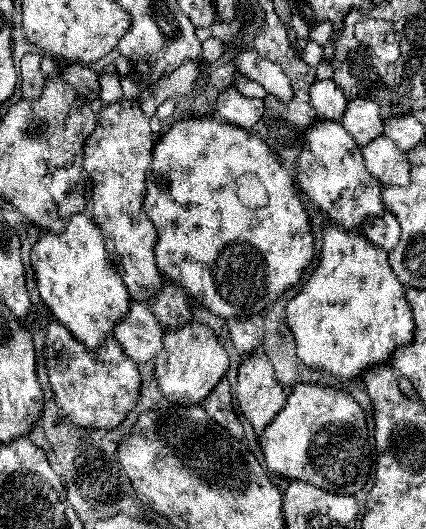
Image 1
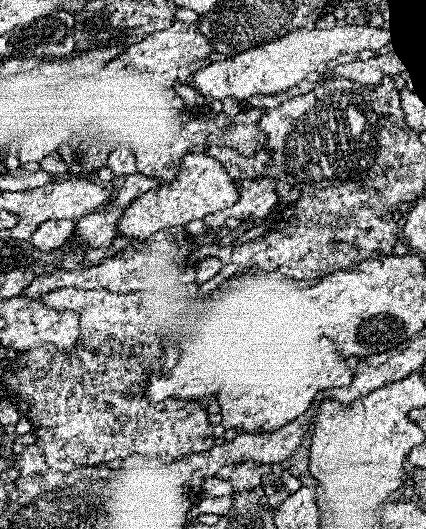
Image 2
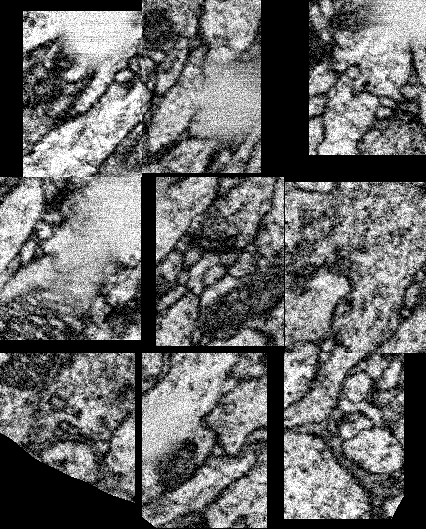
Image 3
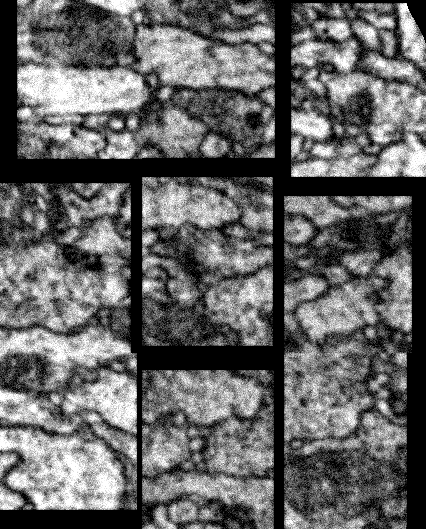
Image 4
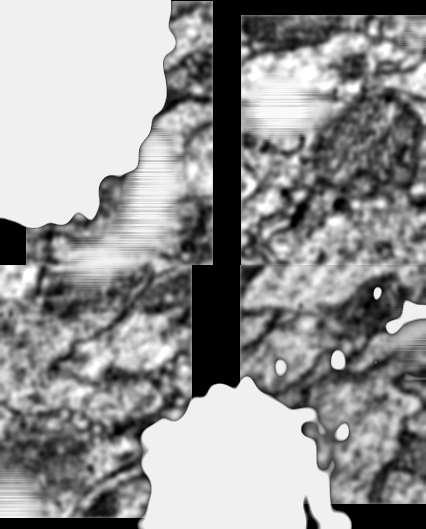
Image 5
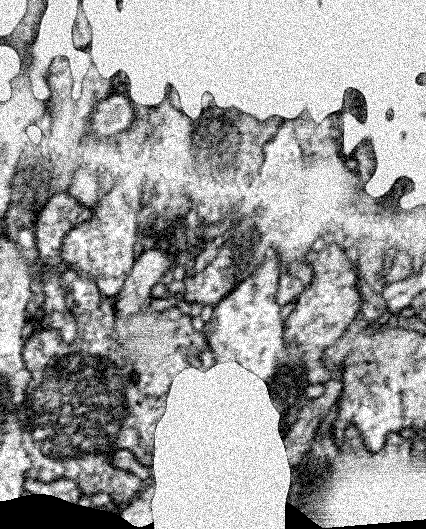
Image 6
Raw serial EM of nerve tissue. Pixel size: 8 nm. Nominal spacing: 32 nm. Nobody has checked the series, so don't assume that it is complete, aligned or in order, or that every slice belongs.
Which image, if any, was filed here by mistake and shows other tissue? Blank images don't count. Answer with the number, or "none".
1

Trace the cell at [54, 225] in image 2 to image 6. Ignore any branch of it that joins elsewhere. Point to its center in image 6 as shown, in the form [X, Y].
[115, 113]

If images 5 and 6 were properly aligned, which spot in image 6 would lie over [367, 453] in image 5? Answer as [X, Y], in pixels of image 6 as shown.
[421, 396]

